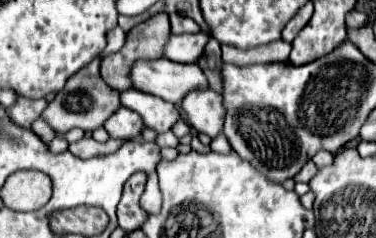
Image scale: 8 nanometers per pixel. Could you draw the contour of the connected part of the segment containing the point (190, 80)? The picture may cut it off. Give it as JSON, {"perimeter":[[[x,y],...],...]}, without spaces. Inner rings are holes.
{"perimeter":[[[169,59],[137,61],[131,69],[133,87],[179,105],[195,89],[207,89],[207,77],[197,63],[175,63]]]}

